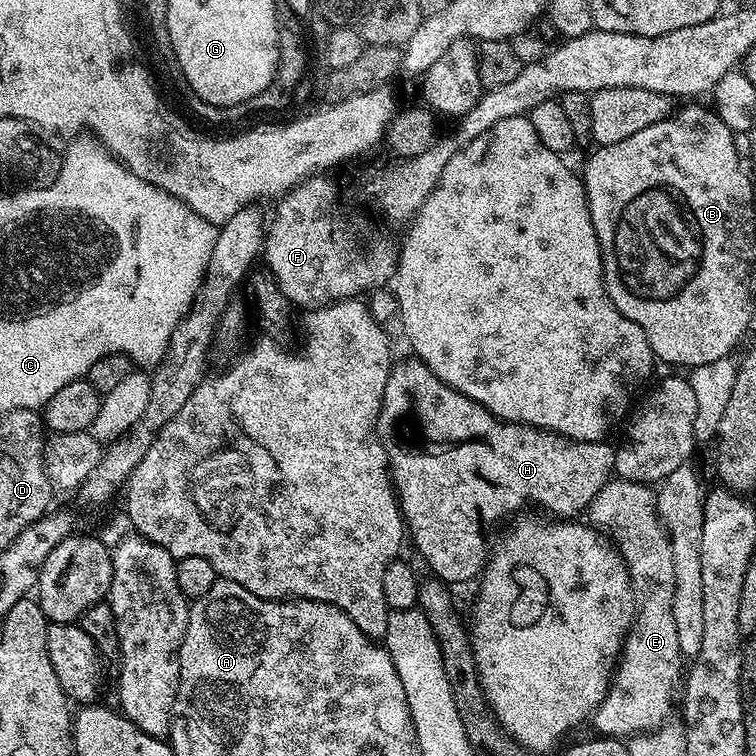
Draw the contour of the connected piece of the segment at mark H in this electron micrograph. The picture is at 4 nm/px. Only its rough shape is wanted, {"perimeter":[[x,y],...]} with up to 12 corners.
{"perimeter":[[421,360],[376,435],[410,544],[475,581],[488,531],[576,518],[616,448],[509,424]]}

